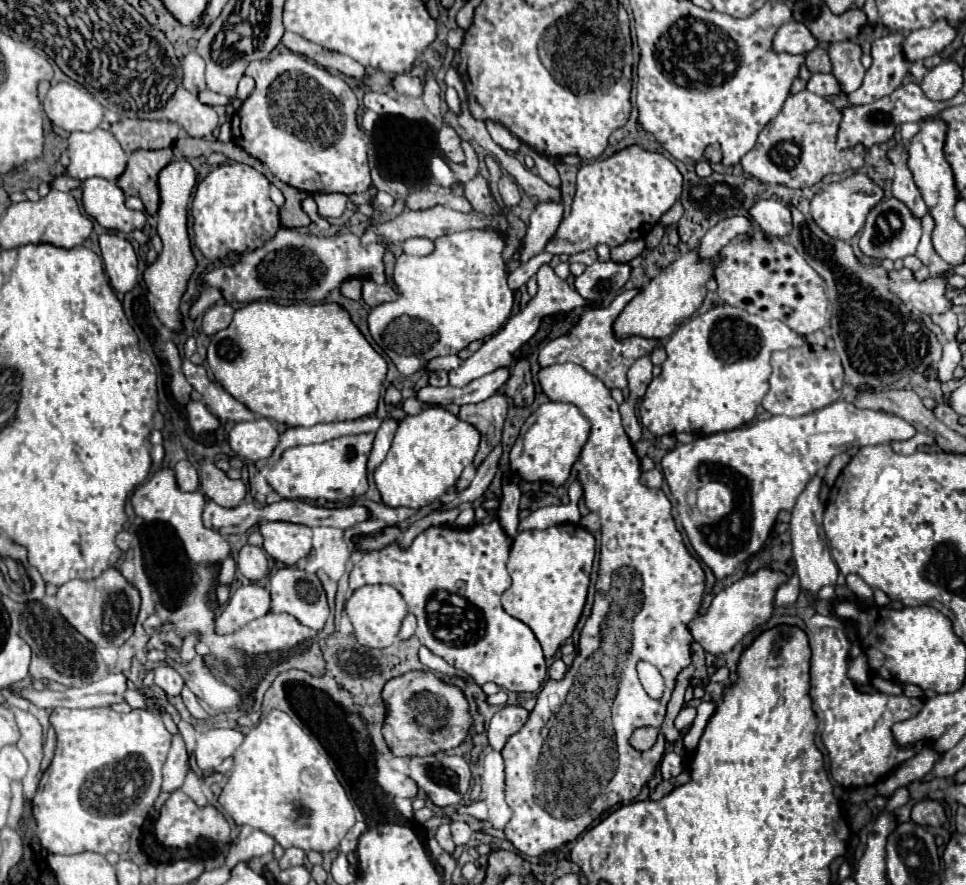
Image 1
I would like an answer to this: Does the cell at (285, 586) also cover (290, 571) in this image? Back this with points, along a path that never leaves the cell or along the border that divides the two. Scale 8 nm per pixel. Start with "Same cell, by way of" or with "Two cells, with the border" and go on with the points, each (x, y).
Same cell, by way of (289, 579)

